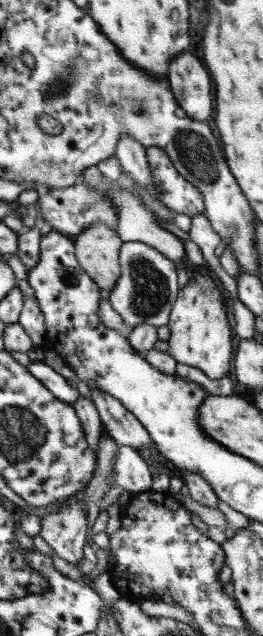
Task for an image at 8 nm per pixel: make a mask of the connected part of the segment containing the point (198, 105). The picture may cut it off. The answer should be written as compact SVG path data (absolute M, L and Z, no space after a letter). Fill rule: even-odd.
M188 50L181 52L172 59L167 78L188 116L206 121L214 117L214 82L202 59Z

